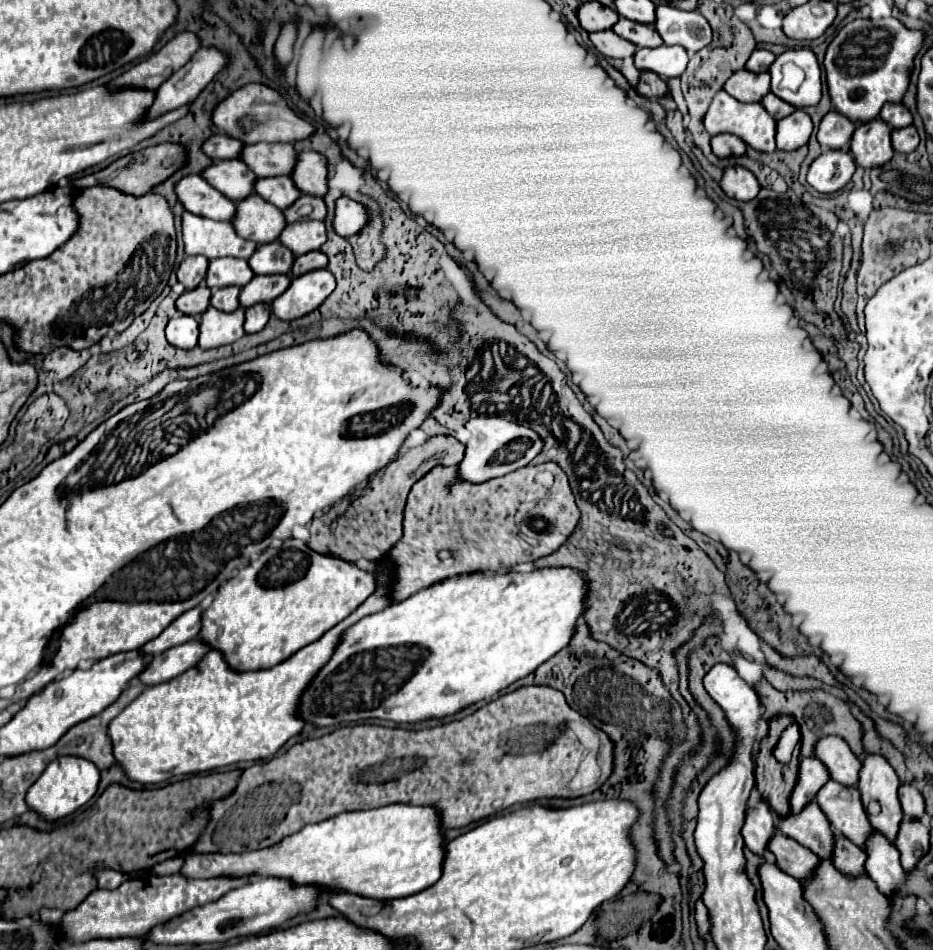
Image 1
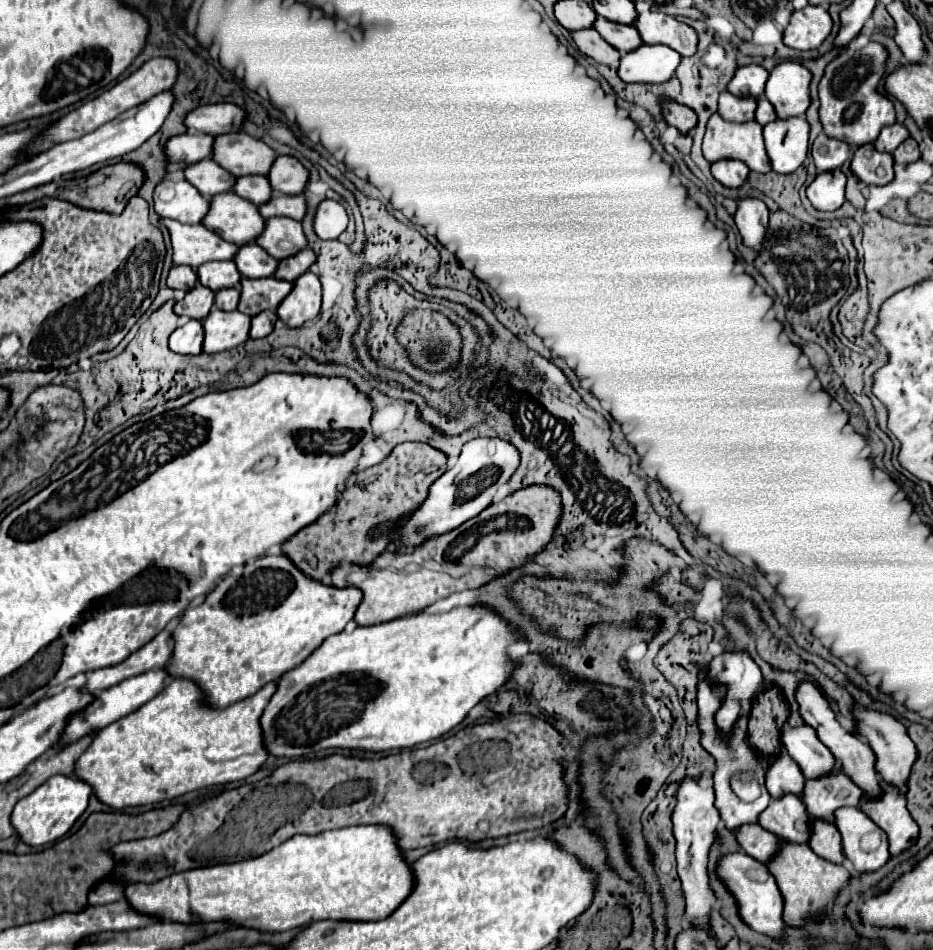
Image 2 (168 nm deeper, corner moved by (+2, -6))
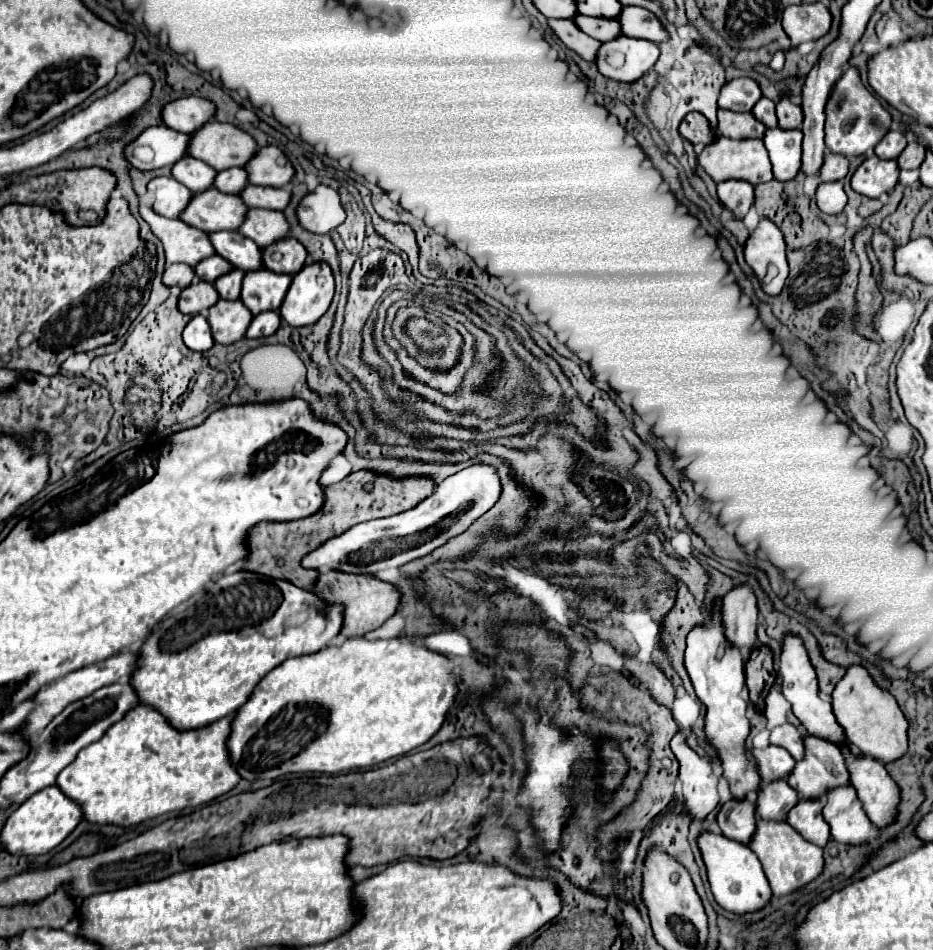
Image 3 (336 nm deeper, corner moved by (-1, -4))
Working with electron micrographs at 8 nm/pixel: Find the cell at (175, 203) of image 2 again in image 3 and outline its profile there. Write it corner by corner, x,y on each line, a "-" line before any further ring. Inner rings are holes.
160,176
154,178
148,188
154,192
156,200
154,200
154,212
162,214
166,218
180,218
180,214
188,208
190,200
192,200
192,192
180,184
178,180
170,178
170,176

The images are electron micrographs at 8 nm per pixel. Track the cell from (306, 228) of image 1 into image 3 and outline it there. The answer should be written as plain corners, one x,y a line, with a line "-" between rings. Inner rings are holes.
252,208
248,212
248,220
242,224
240,232
260,244
260,248
268,248
290,236
290,222
284,212
276,210
258,210

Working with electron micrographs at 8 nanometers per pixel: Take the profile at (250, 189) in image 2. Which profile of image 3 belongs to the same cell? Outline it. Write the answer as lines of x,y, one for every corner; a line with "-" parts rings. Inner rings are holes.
228,168
218,172
214,186
226,194
240,194
248,186
248,172
244,168

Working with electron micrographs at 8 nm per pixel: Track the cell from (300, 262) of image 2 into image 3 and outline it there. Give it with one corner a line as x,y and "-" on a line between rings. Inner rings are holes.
280,240
280,244
272,244
272,248
264,248
264,268
278,274
298,274
306,264
308,250
296,240

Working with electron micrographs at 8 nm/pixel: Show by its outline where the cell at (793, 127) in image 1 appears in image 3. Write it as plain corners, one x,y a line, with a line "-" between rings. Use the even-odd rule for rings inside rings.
780,126
768,128
764,144
772,158
772,172
776,180
792,180
802,166
802,130
784,130

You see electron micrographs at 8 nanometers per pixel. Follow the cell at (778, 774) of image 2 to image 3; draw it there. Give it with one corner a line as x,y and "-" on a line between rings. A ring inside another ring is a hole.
768,746
764,750
752,750
758,764
758,772
764,784
774,780
786,780
796,766
796,760
780,746

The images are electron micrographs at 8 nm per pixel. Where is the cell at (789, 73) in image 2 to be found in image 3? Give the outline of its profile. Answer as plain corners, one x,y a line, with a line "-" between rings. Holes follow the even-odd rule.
780,94
780,100
776,104
776,116
778,116
778,126
784,130
792,130
802,124
802,108
800,104
792,102
790,94

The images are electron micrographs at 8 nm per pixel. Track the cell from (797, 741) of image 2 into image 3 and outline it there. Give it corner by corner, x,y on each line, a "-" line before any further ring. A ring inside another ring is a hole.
782,724
776,726
770,734
770,742
774,746
782,746
786,748
794,760
802,760
804,758
804,736
800,734
800,730
794,724

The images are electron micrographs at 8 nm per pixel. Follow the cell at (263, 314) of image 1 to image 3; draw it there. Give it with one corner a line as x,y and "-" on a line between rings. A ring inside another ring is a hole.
260,312
260,316
254,316
246,338
262,338
262,336
270,336
278,330
280,326
280,314
278,312

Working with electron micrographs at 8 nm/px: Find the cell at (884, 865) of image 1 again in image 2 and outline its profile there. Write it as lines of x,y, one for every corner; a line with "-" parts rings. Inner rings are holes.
859,808
837,810
835,826
841,834
843,854
855,872
879,870
889,860
887,836

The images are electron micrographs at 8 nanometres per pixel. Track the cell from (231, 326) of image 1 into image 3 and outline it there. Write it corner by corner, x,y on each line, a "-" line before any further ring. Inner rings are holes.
220,300
210,308
208,322
212,326
212,338
216,344
234,344
246,336
252,314
240,300

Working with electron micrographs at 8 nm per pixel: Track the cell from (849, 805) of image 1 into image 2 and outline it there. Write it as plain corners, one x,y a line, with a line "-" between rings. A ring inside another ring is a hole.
837,768
837,774
829,778
809,778
805,780
805,790
801,800
805,802
811,818
833,822
833,812
841,806
857,806
863,796
863,790
853,784
847,774

